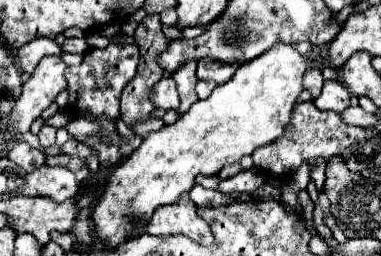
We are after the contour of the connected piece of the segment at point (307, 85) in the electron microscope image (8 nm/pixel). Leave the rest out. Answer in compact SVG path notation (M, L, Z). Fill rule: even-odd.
M311 68L305 72L305 78L303 78L303 88L309 90L313 94L313 98L321 92L321 86L323 86L323 76L321 76L321 70L317 68Z

